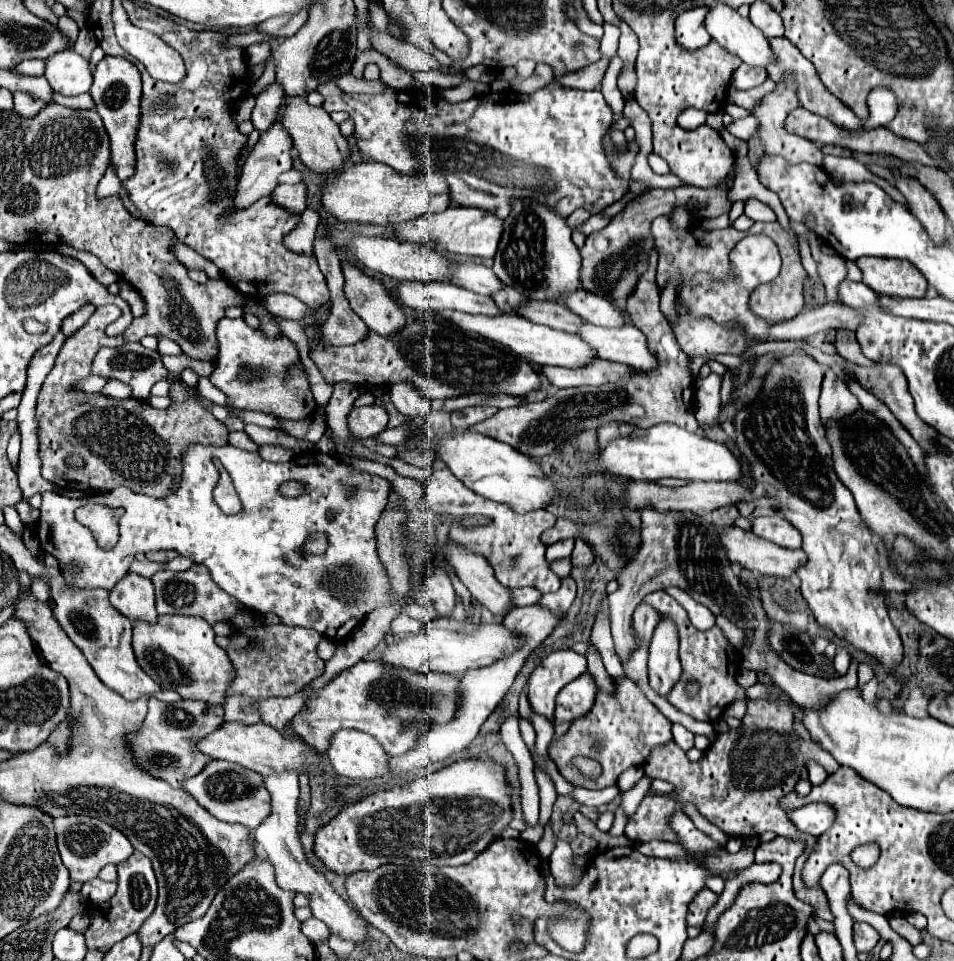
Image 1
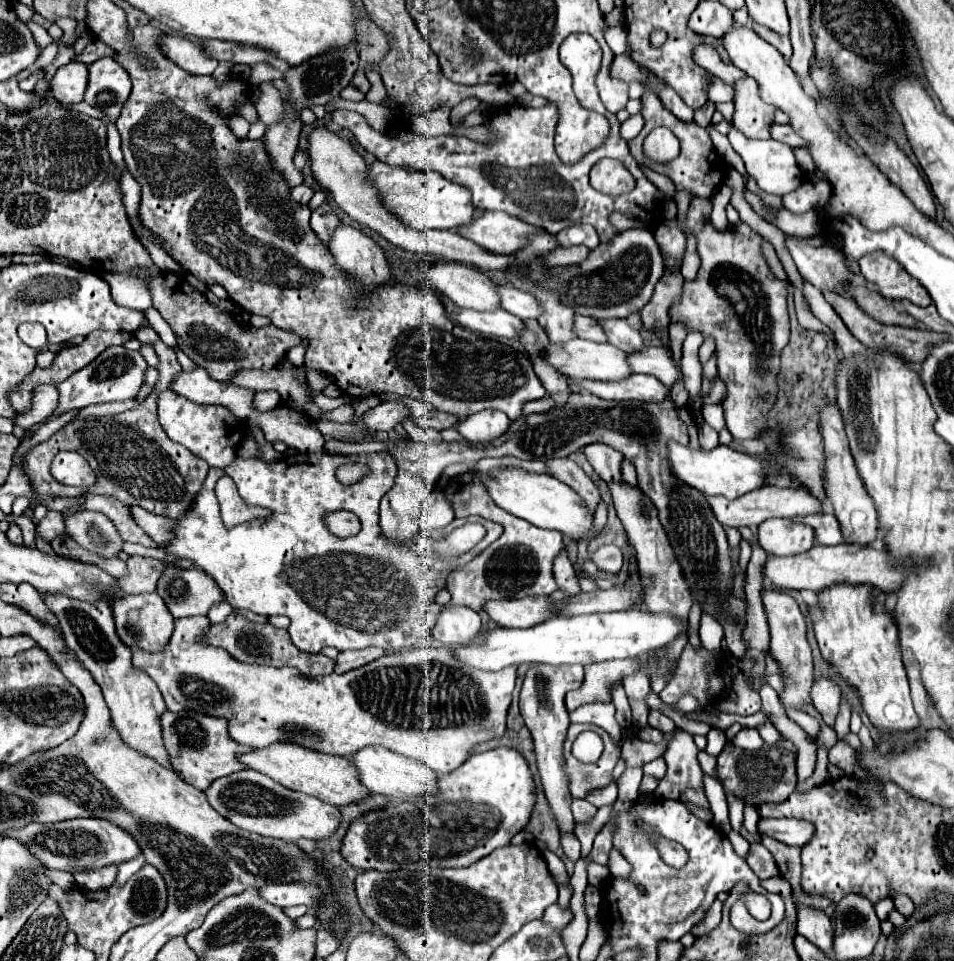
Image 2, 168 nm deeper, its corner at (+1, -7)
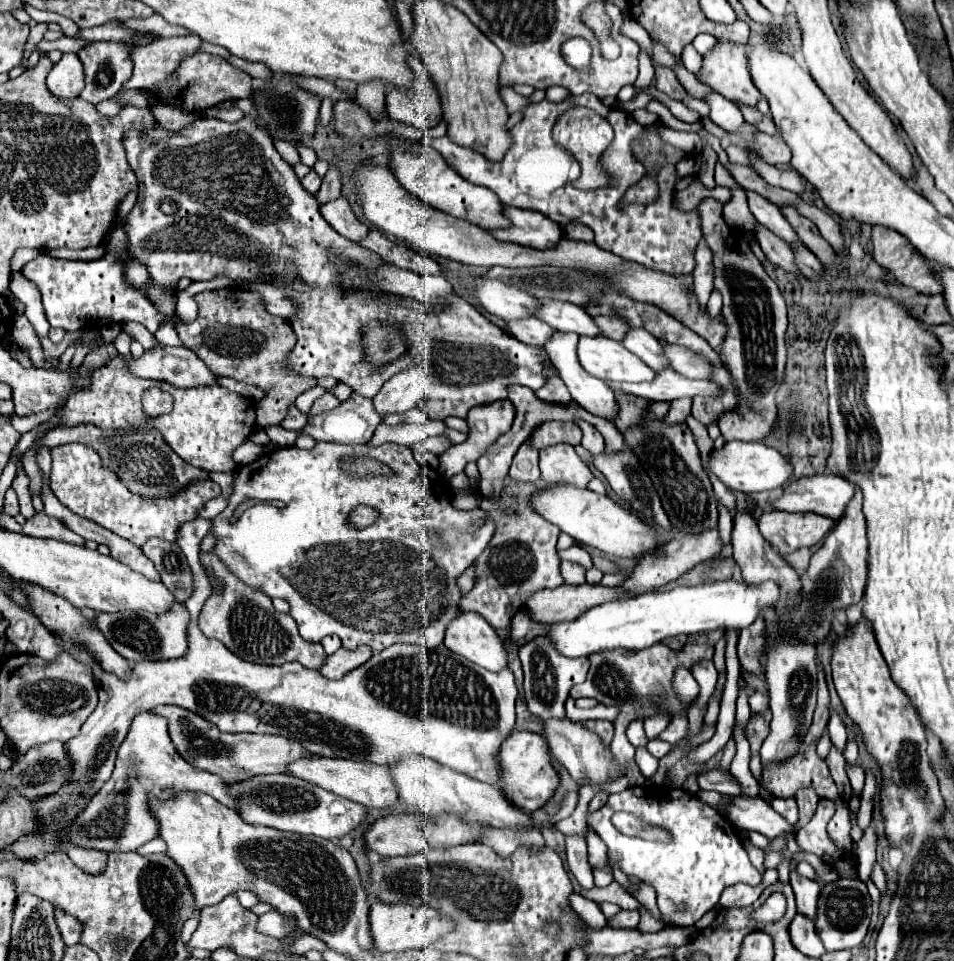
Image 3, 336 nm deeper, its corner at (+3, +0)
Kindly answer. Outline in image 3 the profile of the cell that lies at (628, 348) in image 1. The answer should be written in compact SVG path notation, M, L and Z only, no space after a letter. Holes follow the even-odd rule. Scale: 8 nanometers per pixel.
M665 344L665 356L671 362L671 368L687 378L711 378L711 362L697 352L689 352L689 348Z

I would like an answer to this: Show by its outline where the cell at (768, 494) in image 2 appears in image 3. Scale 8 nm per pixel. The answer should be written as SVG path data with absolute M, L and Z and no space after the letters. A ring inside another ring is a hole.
M833 474L799 478L785 486L783 496L775 500L775 508L785 512L815 512L839 520L845 514L845 504L853 498L855 488L853 482Z

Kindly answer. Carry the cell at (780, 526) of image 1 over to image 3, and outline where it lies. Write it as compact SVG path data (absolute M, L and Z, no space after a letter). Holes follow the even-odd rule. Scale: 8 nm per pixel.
M767 510L759 518L759 530L781 554L795 552L803 546L815 546L835 526L835 520L807 512Z

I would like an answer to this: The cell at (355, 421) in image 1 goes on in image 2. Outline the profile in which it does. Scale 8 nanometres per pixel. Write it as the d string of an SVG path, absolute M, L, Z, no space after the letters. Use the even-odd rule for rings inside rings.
M383 401L381 405L373 407L371 411L365 411L361 421L371 433L379 433L379 431L391 431L407 415L409 411L403 405L395 401Z

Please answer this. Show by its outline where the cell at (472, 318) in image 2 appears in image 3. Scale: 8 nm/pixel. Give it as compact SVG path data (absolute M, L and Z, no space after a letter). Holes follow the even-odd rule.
M525 318L525 320L513 320L507 322L507 330L521 342L533 344L533 346L543 346L549 336L553 336L553 328L545 324L543 320L537 318Z

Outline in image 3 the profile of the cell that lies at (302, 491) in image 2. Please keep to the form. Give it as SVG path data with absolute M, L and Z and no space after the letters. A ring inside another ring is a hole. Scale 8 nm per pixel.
M317 442L313 450L301 450L297 446L279 448L262 454L253 464L239 466L233 484L235 492L227 508L213 518L213 534L219 540L213 552L241 582L263 590L269 598L285 598L291 604L291 616L295 618L299 634L305 640L319 642L327 634L337 634L343 648L355 650L359 646L369 646L373 654L393 644L419 644L423 648L435 648L443 644L445 628L449 626L449 620L453 620L453 612L459 610L457 604L461 600L461 590L457 588L457 578L477 560L493 536L493 524L489 520L483 526L473 526L477 518L485 518L485 512L479 508L455 508L449 500L450 496L444 494L443 485L447 484L440 477L429 466L419 466L411 448L393 442L377 448L369 448L367 444L341 446L331 442ZM363 456L371 456L373 460L387 464L395 476L347 476L341 462ZM256 498L263 502L285 502L287 510L291 512L291 520L285 508L249 508L239 516L235 530L229 528L235 508L245 500ZM359 504L381 512L371 526L361 530L351 526L347 520L351 510L355 510ZM427 532L439 534L439 538L443 538L451 550L423 548L417 536L425 536ZM321 606L329 606L329 614Z

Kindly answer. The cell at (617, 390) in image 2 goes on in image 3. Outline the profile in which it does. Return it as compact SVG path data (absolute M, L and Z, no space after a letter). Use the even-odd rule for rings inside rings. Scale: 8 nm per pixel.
M671 368L657 372L653 382L641 384L611 384L615 392L625 392L633 396L641 396L647 400L663 400L671 402L677 398L695 398L695 396L721 396L721 388L711 380L689 380Z

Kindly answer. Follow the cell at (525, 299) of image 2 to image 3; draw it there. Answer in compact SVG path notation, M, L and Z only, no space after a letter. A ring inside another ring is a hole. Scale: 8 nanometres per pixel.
M541 300L535 316L561 332L575 332L579 336L601 336L593 318L577 304L559 300Z

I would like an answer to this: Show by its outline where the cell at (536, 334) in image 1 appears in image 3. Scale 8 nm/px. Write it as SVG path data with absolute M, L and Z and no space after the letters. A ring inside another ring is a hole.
M581 336L577 354L581 366L605 382L649 382L655 378L655 372L641 358L605 336Z

